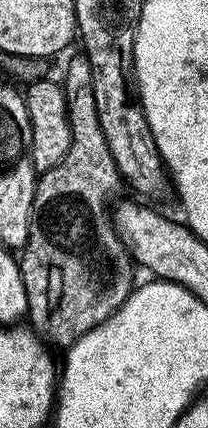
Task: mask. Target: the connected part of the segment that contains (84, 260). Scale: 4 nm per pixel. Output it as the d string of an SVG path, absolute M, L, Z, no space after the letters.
M86 54L78 55L68 62L67 69L61 75L71 131L69 152L65 158L61 158L61 162L57 162L57 166L53 166L53 170L42 173L35 181L27 243L18 257L21 278L25 282L30 327L48 345L56 349L59 347L60 350L70 348L85 334L89 334L89 330L101 326L101 322L111 317L131 297L133 291L131 254L117 234L115 221L109 211L111 195L121 185L121 177L113 162L113 154L109 154L109 142L105 142L105 134L101 134L101 122L97 119L91 63Z

